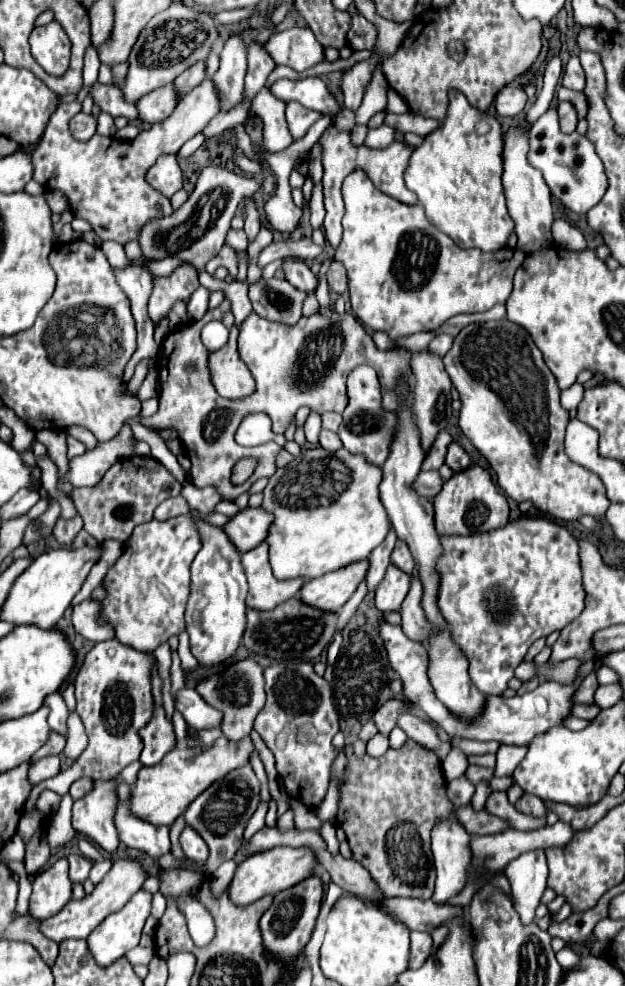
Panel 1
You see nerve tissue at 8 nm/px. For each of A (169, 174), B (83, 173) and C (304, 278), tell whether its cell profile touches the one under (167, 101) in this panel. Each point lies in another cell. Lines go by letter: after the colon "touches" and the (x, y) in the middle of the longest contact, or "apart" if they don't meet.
A: apart
B: touches (165, 118)
C: apart

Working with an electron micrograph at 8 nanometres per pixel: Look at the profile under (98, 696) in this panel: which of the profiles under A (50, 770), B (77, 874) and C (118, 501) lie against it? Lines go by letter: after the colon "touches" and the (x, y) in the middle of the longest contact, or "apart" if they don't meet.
A: touches (48, 777)
B: apart
C: apart

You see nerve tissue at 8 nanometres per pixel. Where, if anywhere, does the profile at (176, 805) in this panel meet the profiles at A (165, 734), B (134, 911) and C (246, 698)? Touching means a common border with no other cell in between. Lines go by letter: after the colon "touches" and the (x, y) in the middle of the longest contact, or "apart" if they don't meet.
A: touches (161, 758)
B: apart
C: touches (234, 740)

